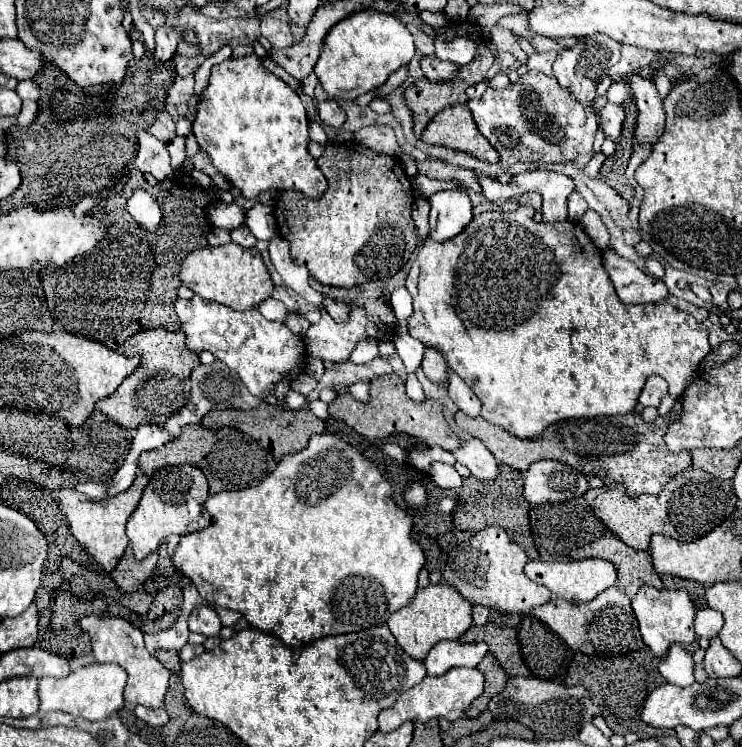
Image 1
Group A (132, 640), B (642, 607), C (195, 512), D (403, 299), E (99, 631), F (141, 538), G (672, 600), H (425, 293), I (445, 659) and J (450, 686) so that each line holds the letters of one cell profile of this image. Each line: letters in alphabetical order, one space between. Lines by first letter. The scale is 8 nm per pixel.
A E
B G
C F
D
H
I
J

